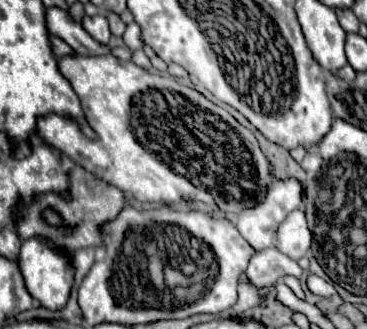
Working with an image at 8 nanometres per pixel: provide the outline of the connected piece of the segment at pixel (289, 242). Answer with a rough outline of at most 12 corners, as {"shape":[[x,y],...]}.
{"shape":[[296,209],[278,227],[276,247],[298,261],[312,245],[306,215]]}

